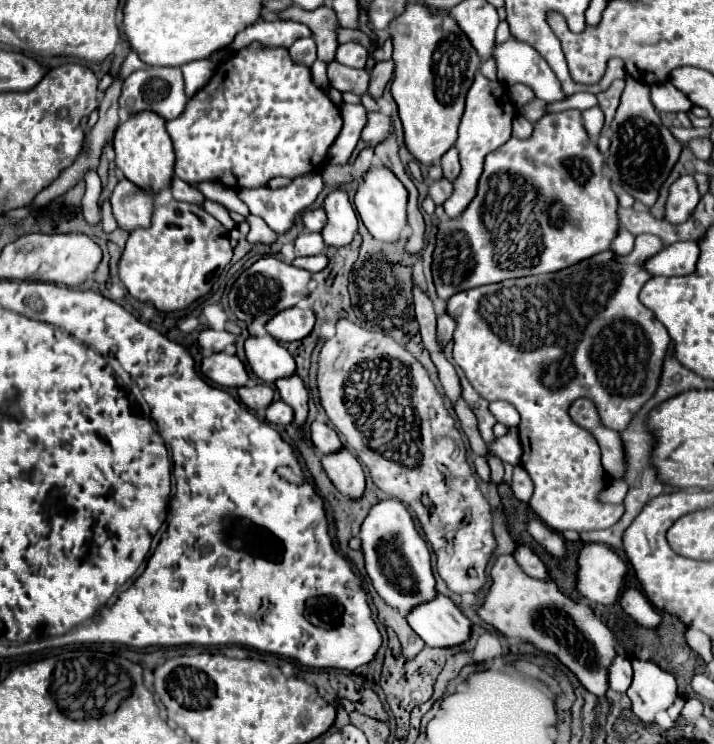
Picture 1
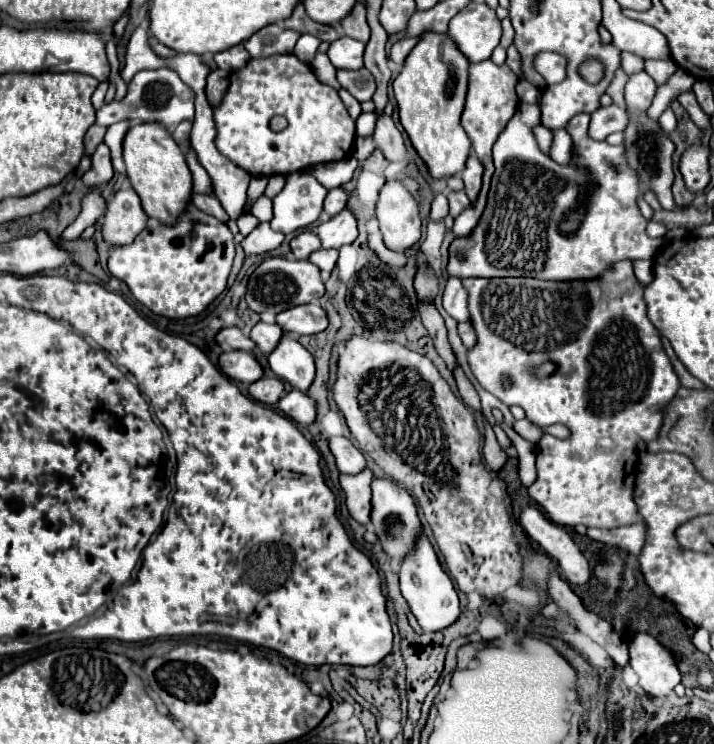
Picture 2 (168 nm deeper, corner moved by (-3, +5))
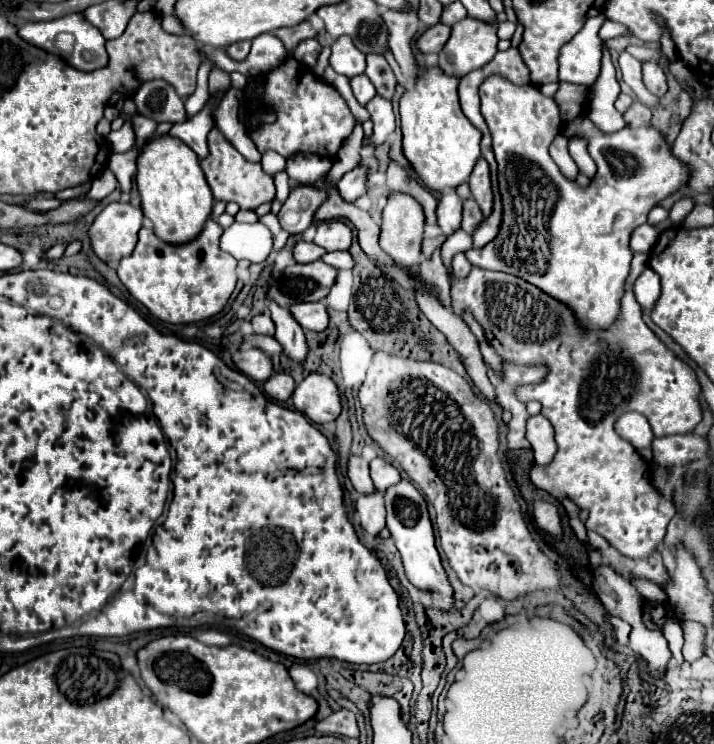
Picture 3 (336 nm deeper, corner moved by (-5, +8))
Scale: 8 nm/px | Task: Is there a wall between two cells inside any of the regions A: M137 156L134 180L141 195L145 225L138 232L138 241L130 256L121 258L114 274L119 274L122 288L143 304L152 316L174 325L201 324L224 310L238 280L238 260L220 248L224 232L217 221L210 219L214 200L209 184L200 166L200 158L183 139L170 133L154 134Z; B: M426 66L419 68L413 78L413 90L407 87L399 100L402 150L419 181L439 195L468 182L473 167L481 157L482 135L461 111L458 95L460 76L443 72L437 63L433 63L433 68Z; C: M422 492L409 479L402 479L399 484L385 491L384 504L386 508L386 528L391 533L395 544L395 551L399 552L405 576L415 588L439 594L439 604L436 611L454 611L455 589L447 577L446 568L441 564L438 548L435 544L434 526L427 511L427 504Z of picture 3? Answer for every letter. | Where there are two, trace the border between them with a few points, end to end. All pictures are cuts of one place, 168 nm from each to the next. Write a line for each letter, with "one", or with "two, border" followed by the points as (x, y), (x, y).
A: two, border (209, 219), (203, 224), (197, 235), (182, 243), (168, 243), (159, 237), (146, 223)
B: one
C: one

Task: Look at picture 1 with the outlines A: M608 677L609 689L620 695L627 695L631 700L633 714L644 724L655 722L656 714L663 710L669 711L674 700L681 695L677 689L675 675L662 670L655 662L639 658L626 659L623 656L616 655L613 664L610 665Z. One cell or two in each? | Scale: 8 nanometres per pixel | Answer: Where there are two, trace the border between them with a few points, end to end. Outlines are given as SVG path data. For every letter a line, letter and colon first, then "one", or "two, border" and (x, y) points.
A: two, border (631, 659), (632, 677), (631, 683), (626, 690), (627, 694)

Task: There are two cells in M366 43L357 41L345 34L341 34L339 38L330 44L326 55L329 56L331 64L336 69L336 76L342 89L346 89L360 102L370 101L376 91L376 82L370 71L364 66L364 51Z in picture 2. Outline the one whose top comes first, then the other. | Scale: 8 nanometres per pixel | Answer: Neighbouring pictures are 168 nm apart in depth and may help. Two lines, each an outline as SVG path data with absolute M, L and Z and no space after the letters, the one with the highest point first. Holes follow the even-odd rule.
M341 34L330 44L326 55L336 70L357 71L364 66L365 47L366 43Z
M365 66L357 71L336 70L342 89L346 89L360 102L370 101L376 91L376 82Z

